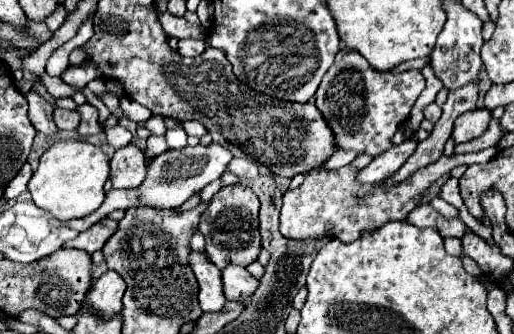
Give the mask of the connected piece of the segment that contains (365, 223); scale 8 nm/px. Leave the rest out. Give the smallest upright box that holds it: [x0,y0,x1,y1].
[281,147,498,243]

